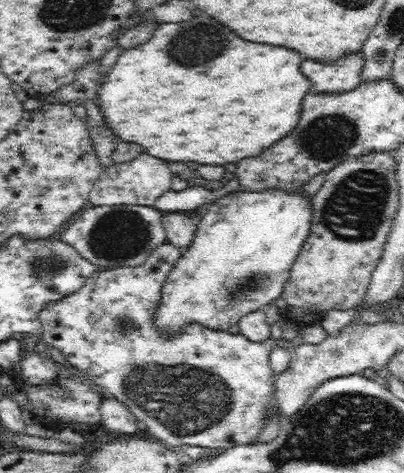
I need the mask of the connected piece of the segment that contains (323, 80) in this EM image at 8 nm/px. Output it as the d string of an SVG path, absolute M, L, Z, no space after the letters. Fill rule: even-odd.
M362 51L341 56L334 62L302 62L302 74L310 78L312 88L319 93L341 93L352 90L362 81L364 55Z

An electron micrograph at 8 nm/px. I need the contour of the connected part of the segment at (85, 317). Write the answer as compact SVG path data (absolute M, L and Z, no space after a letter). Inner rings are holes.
M171 243L162 244L158 246L158 249L154 250L150 257L148 257L142 264L138 266L119 266L113 269L99 269L90 278L86 279L86 282L79 288L74 294L69 294L62 298L62 300L56 302L49 302L38 313L39 321L41 322L41 335L44 342L51 344L53 347L58 348L66 360L80 372L81 376L88 377L93 385L100 386L110 396L118 399L124 403L126 407L134 413L137 420L146 423L147 431L158 438L166 446L200 446L204 448L217 448L217 449L231 449L233 446L250 444L257 440L258 435L266 421L272 416L276 415L278 420L283 421L288 416L283 416L279 412L279 406L275 402L274 388L275 374L269 365L269 356L271 348L277 344L276 339L268 338L268 340L262 340L260 342L252 342L249 338L242 335L242 333L230 333L227 330L212 330L206 328L206 326L194 321L189 322L182 330L181 333L170 335L169 337L162 337L156 323L154 323L154 312L160 304L162 286L170 274L170 270L174 268L177 260L182 256L183 251L172 245Z

